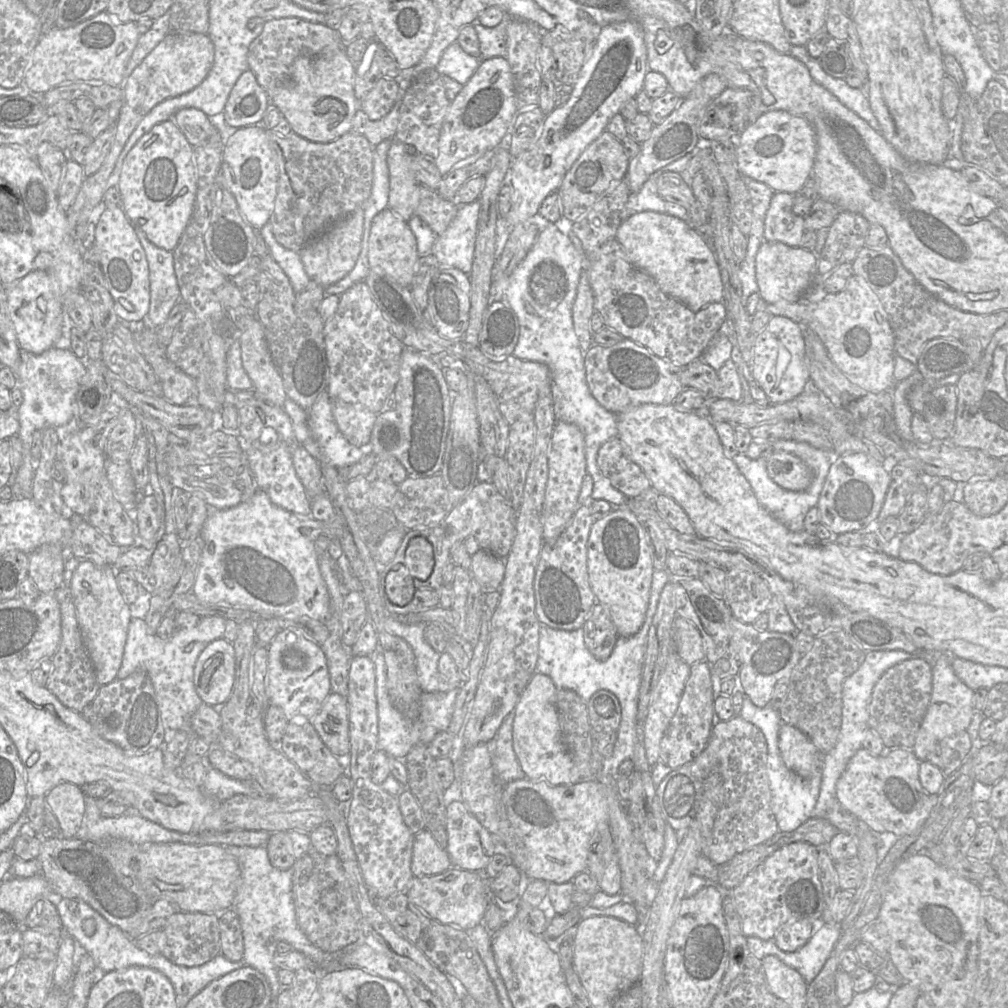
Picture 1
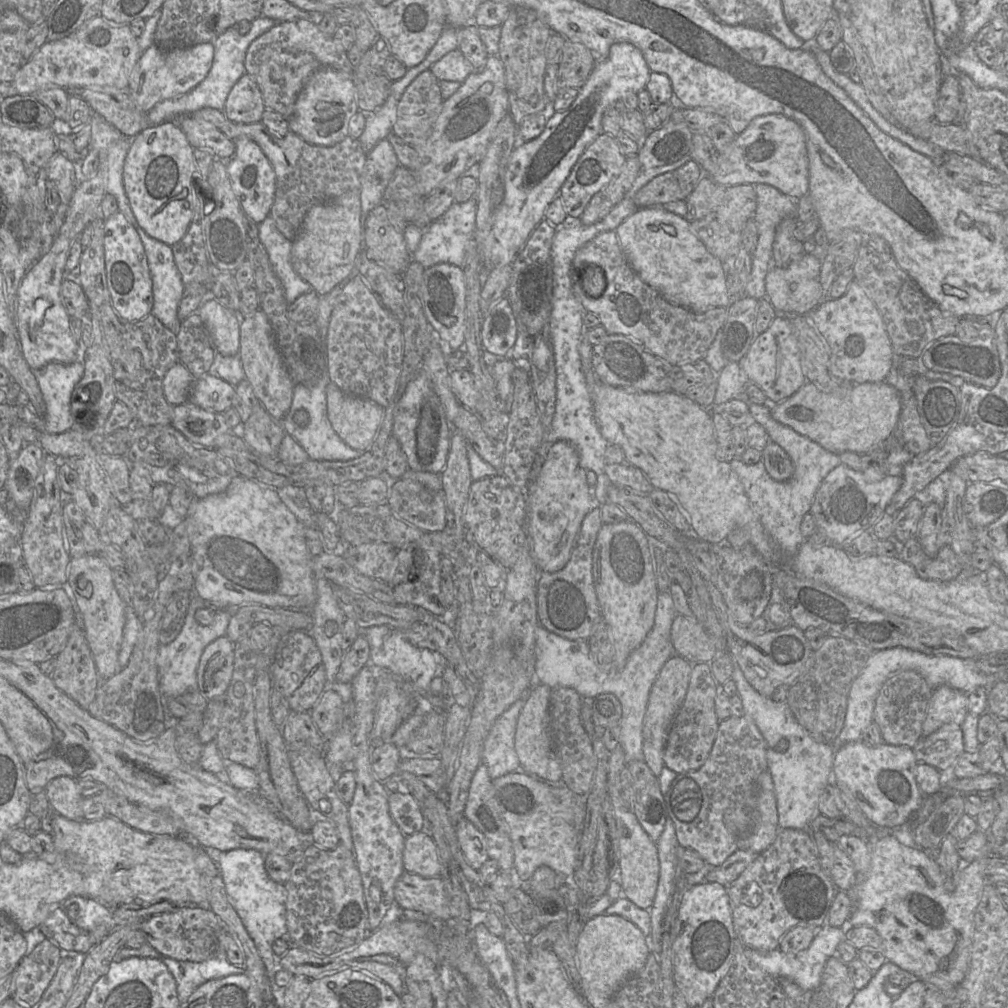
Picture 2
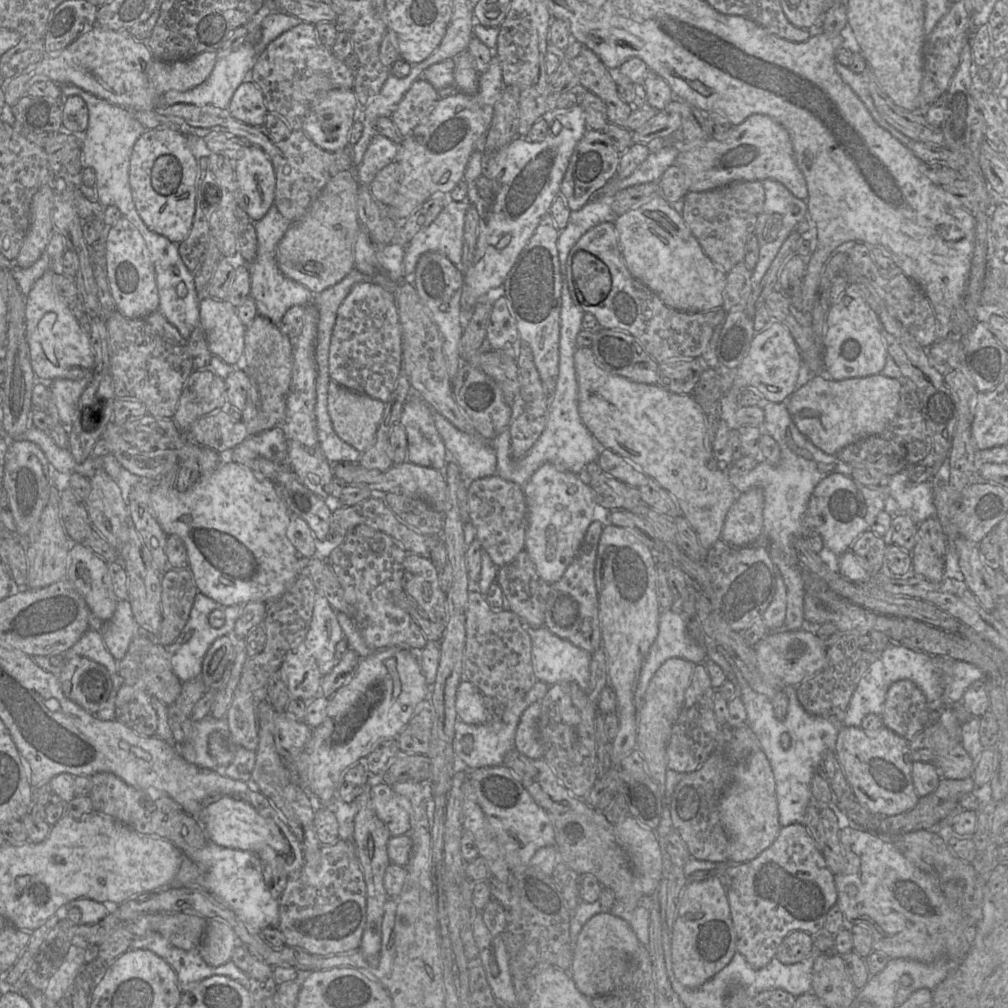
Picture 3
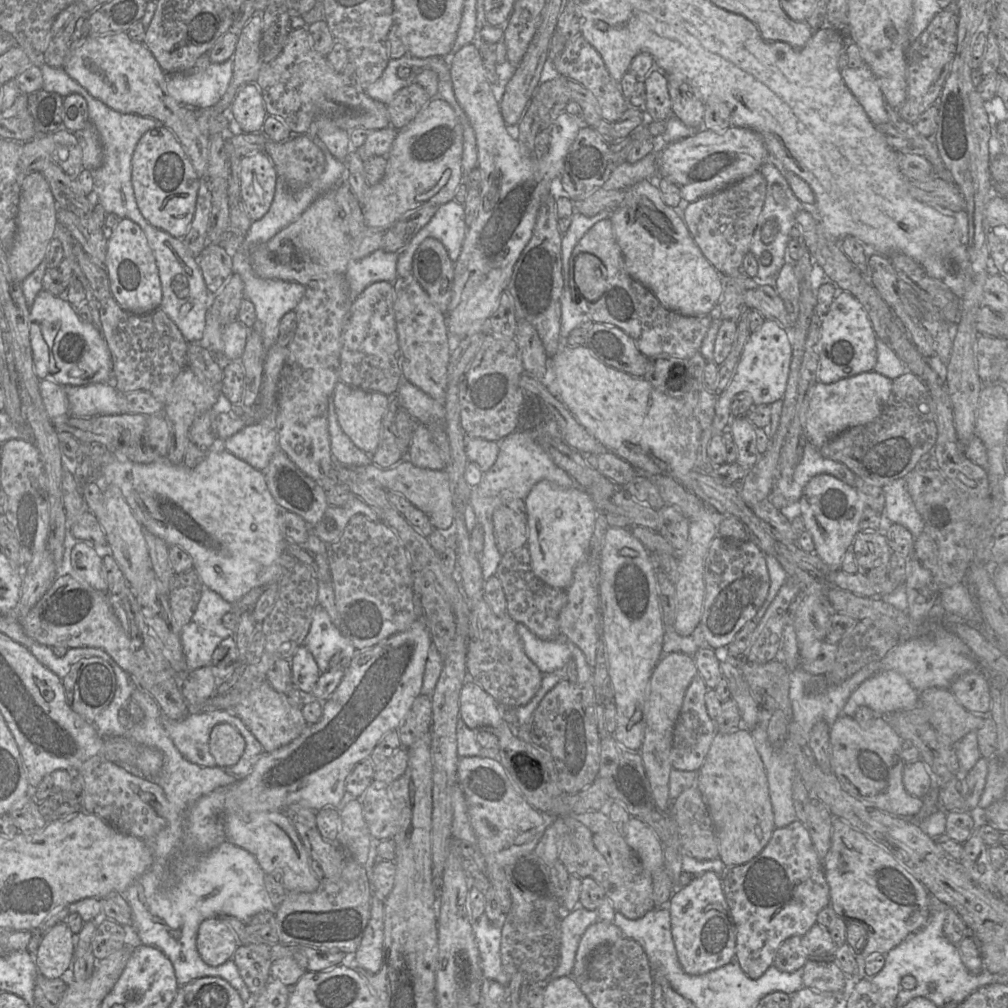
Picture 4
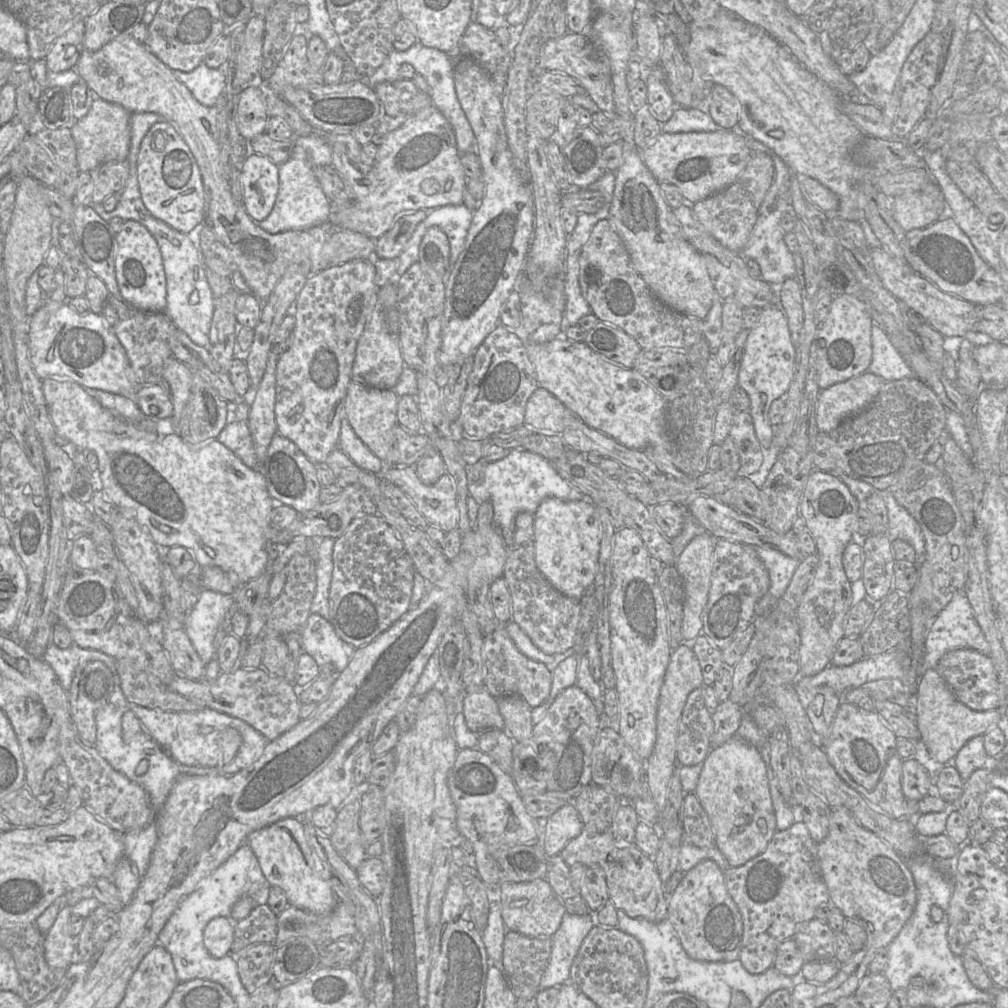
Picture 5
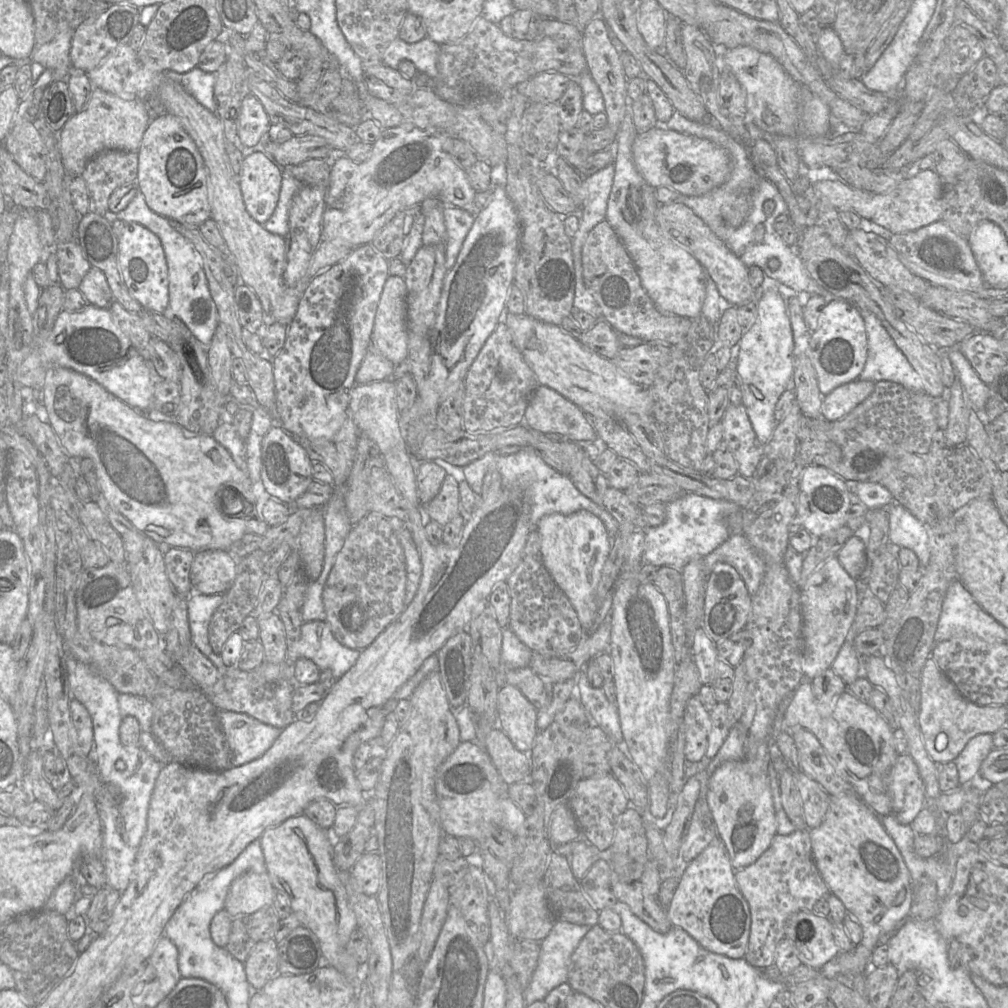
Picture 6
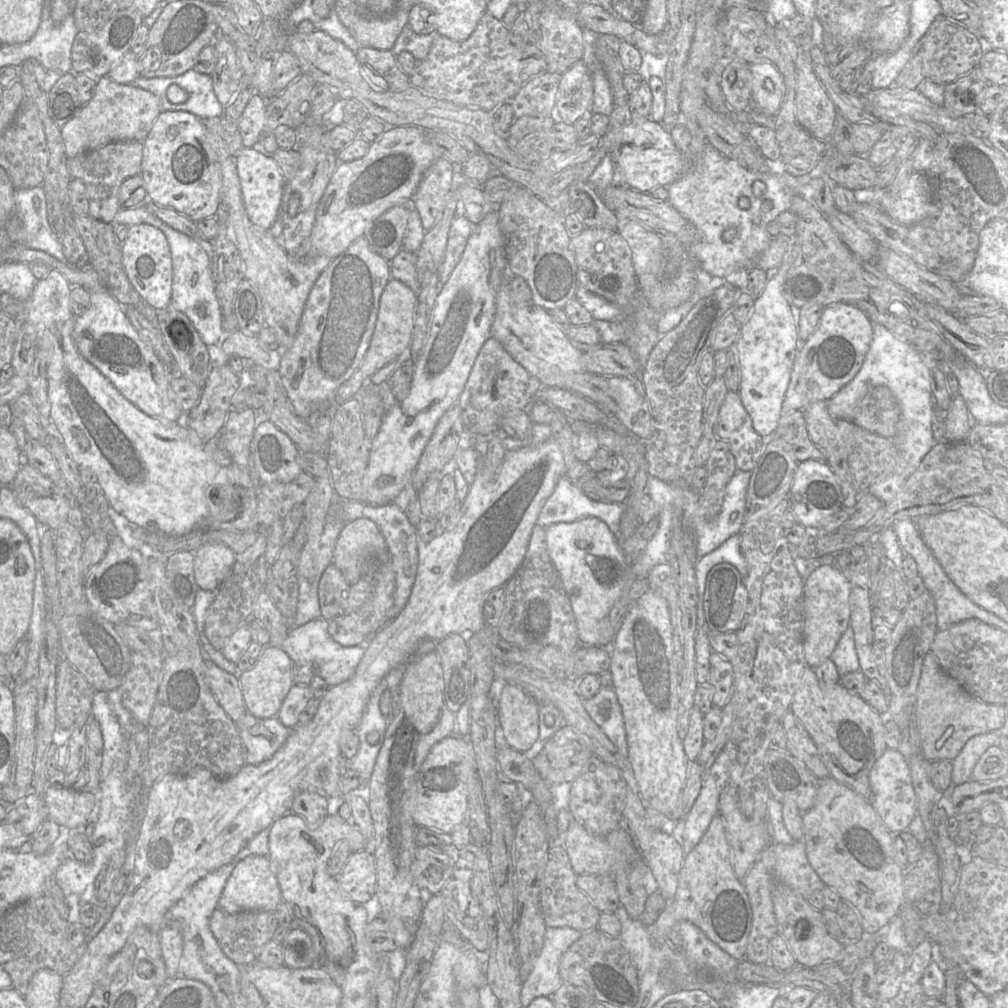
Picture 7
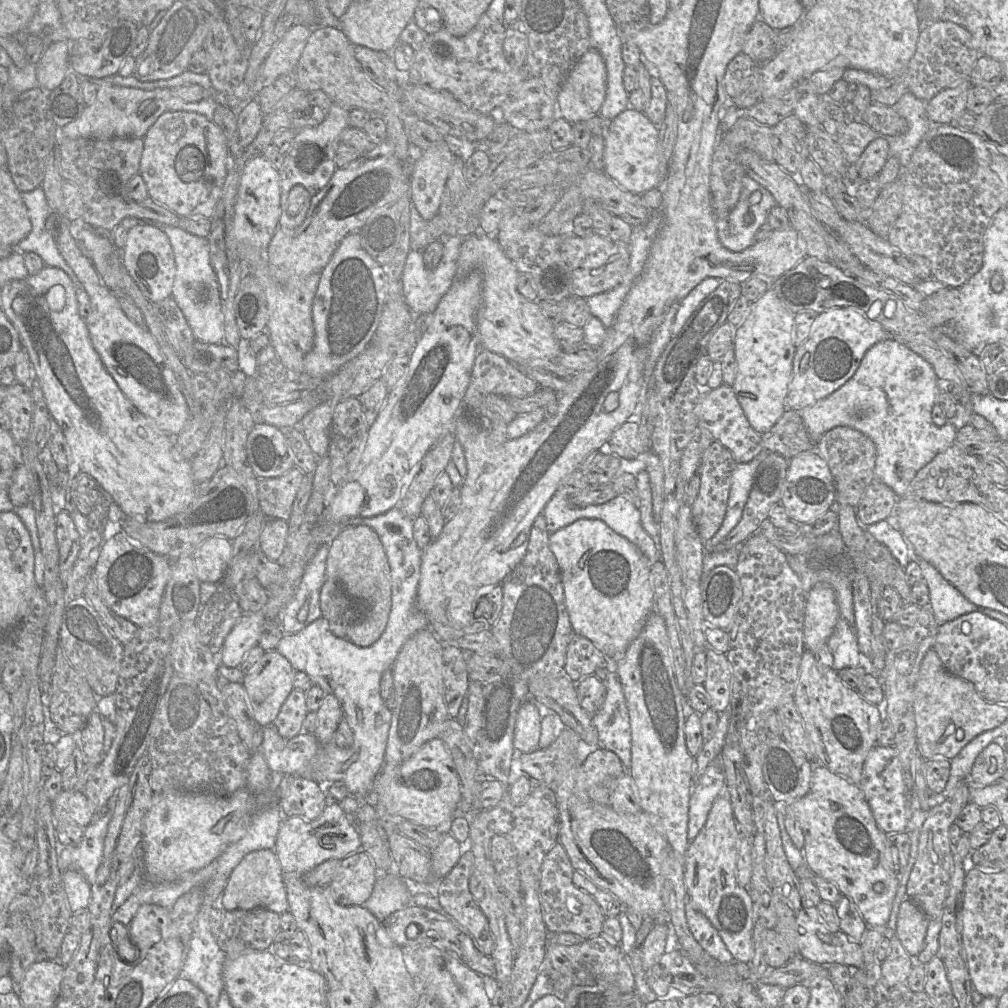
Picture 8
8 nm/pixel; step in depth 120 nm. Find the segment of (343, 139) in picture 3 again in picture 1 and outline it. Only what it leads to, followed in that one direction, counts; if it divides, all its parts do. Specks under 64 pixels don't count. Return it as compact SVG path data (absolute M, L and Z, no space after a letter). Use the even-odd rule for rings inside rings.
M332 43L316 56L296 58L287 79L273 90L270 102L281 111L295 134L311 142L329 143L351 131L352 120L360 103L355 97L354 82L355 64L347 57L345 47Z

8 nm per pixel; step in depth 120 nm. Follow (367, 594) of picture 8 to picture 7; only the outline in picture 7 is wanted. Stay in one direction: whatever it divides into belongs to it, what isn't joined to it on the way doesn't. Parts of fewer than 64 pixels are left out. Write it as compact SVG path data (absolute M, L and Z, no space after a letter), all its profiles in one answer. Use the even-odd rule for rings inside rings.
M366 518L346 523L335 544L332 563L350 585L370 572L375 563L387 563L390 554L377 525Z

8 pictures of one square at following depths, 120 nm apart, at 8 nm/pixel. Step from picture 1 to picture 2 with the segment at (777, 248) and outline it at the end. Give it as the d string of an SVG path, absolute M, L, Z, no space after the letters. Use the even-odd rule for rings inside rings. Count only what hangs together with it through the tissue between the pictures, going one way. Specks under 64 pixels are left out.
M804 253L794 259L787 267L771 266L765 278L766 298L778 314L801 315L814 310L824 299L820 283L821 261L811 253Z

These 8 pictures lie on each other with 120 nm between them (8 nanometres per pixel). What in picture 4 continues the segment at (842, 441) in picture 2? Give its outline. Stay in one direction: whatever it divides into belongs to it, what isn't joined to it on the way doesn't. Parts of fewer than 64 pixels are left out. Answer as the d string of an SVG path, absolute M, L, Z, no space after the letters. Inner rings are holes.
M875 371L860 373L830 384L818 381L812 389L806 417L808 442L819 449L844 430L874 421L890 399L892 384L893 380Z

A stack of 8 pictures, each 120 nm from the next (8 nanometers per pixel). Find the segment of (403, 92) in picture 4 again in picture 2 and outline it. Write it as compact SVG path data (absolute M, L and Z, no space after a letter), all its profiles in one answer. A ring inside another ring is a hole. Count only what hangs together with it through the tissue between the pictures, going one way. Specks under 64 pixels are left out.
M427 69L421 72L406 88L397 107L393 134L410 146L420 146L430 136L433 126L441 113L442 99L439 80Z

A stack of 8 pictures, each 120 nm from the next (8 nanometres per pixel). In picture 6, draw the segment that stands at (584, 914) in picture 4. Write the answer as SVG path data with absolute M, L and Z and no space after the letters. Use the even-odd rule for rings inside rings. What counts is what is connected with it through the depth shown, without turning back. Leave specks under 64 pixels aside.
M566 921L555 922L548 935L540 942L537 967L529 985L523 991L525 1006L536 1001L543 1001L551 990L567 982L571 956L589 929L589 926L576 925Z

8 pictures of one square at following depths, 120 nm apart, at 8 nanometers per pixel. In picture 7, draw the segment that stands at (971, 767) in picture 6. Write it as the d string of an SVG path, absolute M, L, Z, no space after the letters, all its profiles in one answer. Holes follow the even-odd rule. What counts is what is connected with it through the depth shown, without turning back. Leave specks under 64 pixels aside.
M995 730L975 735L967 741L959 755L952 761L952 787L964 784L972 779L974 768L982 755L993 745L998 745L1006 730Z

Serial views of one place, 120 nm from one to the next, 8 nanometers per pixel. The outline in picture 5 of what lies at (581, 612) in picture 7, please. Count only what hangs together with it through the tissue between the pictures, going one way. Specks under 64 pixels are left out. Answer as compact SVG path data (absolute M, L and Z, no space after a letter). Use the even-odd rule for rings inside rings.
M546 497L533 514L535 563L541 574L561 594L580 601L598 571L601 529L588 499L575 501Z

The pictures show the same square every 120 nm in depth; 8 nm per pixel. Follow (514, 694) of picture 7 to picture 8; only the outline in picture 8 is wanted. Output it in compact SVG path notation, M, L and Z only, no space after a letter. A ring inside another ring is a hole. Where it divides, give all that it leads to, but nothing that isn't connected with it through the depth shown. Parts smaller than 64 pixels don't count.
M533 700L519 708L513 738L517 754L531 753L539 748L542 709Z

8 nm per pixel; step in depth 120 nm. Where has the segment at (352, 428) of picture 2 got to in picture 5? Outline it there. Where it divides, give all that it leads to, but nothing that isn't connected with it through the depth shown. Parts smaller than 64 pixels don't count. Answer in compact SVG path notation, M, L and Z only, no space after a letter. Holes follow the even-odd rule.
M351 381L345 398L345 415L356 435L384 463L392 446L392 429L397 424L398 395L394 389L379 389Z

